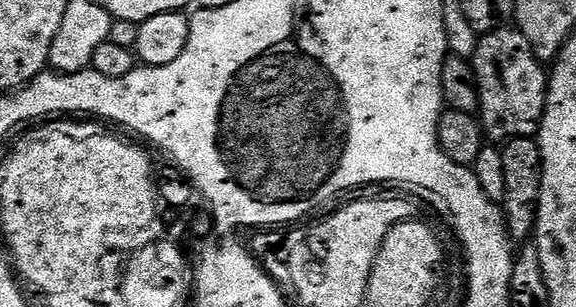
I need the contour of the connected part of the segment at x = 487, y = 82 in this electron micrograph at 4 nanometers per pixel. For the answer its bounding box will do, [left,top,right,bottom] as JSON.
[473,26,548,142]

